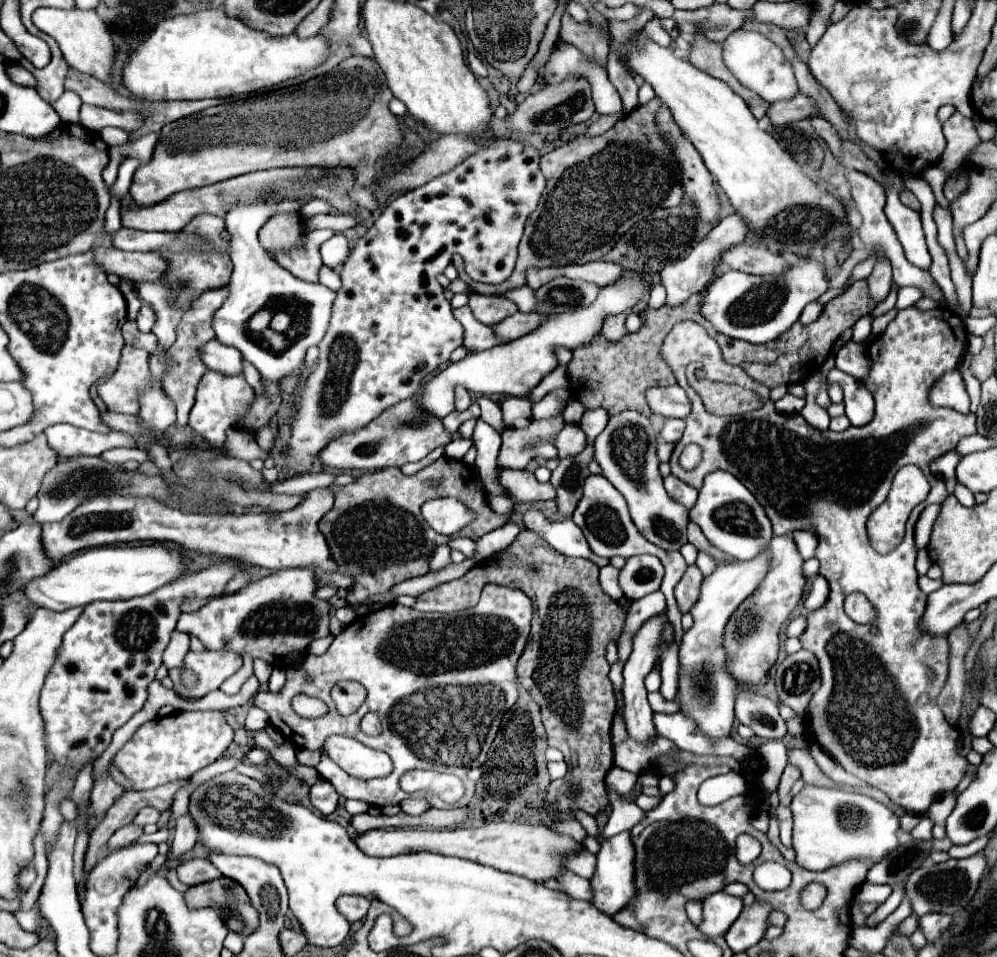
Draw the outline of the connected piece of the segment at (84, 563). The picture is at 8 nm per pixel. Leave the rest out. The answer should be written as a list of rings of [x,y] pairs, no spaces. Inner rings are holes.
[[[164,545],[96,547],[78,553],[58,563],[46,575],[28,581],[26,585],[22,585],[22,593],[36,607],[66,611],[72,607],[84,607],[92,601],[118,601],[152,593],[178,579],[184,569],[186,565],[182,561],[182,555]]]

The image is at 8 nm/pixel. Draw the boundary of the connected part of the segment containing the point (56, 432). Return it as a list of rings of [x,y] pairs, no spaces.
[[[52,425],[44,431],[48,445],[58,453],[58,461],[66,461],[78,455],[100,455],[106,449],[118,445],[134,445],[136,439],[128,433],[112,431],[108,435],[94,433],[88,429],[78,429],[74,425]]]

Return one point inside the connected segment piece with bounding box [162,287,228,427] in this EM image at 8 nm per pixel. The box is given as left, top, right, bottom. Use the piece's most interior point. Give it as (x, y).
(184, 371)

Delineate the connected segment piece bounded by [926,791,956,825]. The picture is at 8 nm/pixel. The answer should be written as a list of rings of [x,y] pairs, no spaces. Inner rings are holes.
[[[950,791],[950,793],[946,793],[946,795],[942,795],[938,801],[934,801],[932,803],[932,807],[928,809],[928,819],[932,819],[934,821],[934,825],[944,825],[944,821],[946,821],[946,817],[950,815],[950,809],[954,809],[954,803],[956,803],[956,797],[954,797],[954,793]]]

